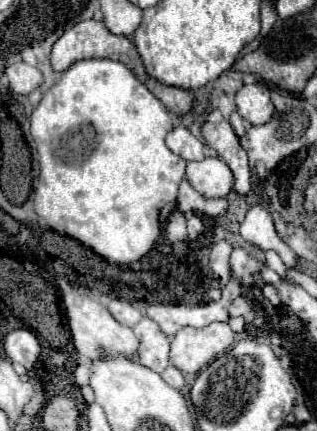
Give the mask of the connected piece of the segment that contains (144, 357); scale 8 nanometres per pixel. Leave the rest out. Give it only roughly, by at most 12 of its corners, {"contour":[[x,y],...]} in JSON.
{"contour":[[142,318],[138,362],[154,372],[170,364],[170,342],[156,322]]}

